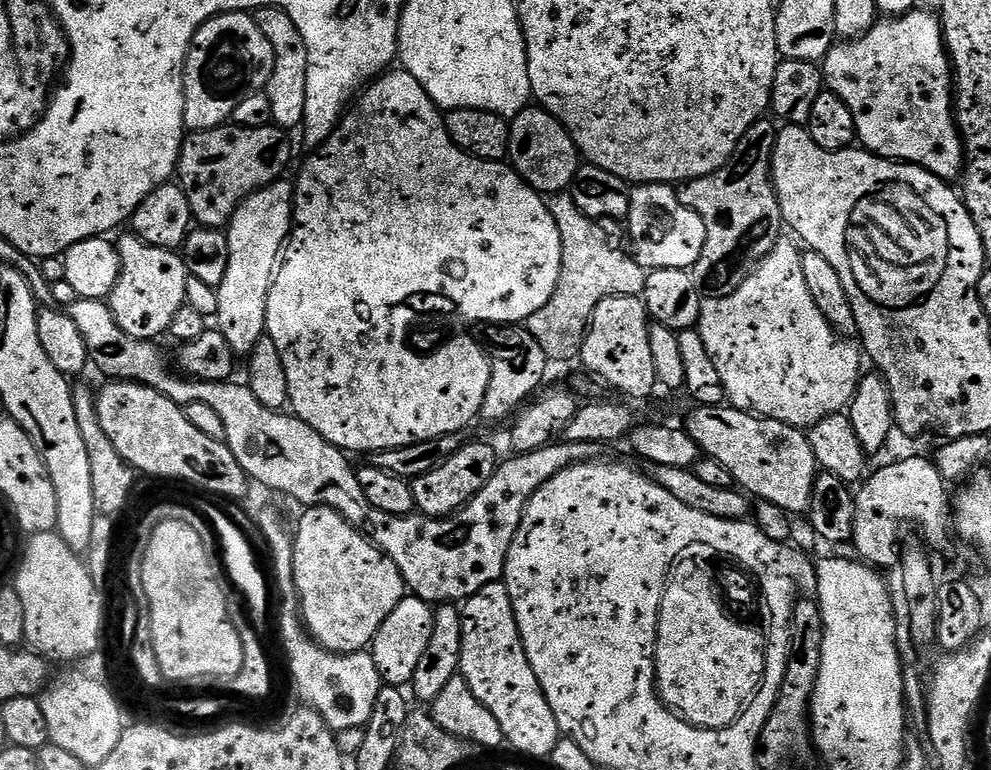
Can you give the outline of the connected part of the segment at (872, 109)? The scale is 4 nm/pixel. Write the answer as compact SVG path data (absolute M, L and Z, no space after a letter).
M913 10L907 12L905 16L889 16L877 19L876 24L866 34L857 36L854 40L844 40L843 42L833 43L832 49L822 61L822 71L824 73L824 83L827 91L833 92L846 106L850 106L850 114L854 114L854 126L859 143L875 156L880 156L884 160L895 160L906 164L916 164L920 168L925 168L927 172L932 172L941 180L949 182L955 181L961 175L966 163L962 137L958 131L956 117L954 115L954 73L950 63L950 57L944 42L944 29L942 21L935 11L920 12Z

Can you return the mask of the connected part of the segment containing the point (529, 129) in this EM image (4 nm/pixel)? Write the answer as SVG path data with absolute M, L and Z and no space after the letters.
M539 106L525 108L511 121L508 156L511 167L519 172L529 186L541 194L563 193L571 185L576 171L582 167L582 157L576 149L572 135L555 116Z

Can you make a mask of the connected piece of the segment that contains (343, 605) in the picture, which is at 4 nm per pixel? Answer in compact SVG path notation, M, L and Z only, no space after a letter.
M308 506L301 512L304 513L300 516L300 525L294 528L293 576L307 634L329 652L348 653L367 649L382 622L390 618L394 606L405 598L406 585L402 574L392 559L376 547L357 525L333 508Z

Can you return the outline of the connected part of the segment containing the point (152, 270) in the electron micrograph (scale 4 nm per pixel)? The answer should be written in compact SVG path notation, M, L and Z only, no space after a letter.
M127 234L116 244L120 256L120 277L110 297L110 307L118 326L139 340L155 341L169 331L174 314L185 307L186 282L190 275L179 251L145 244L139 236Z

